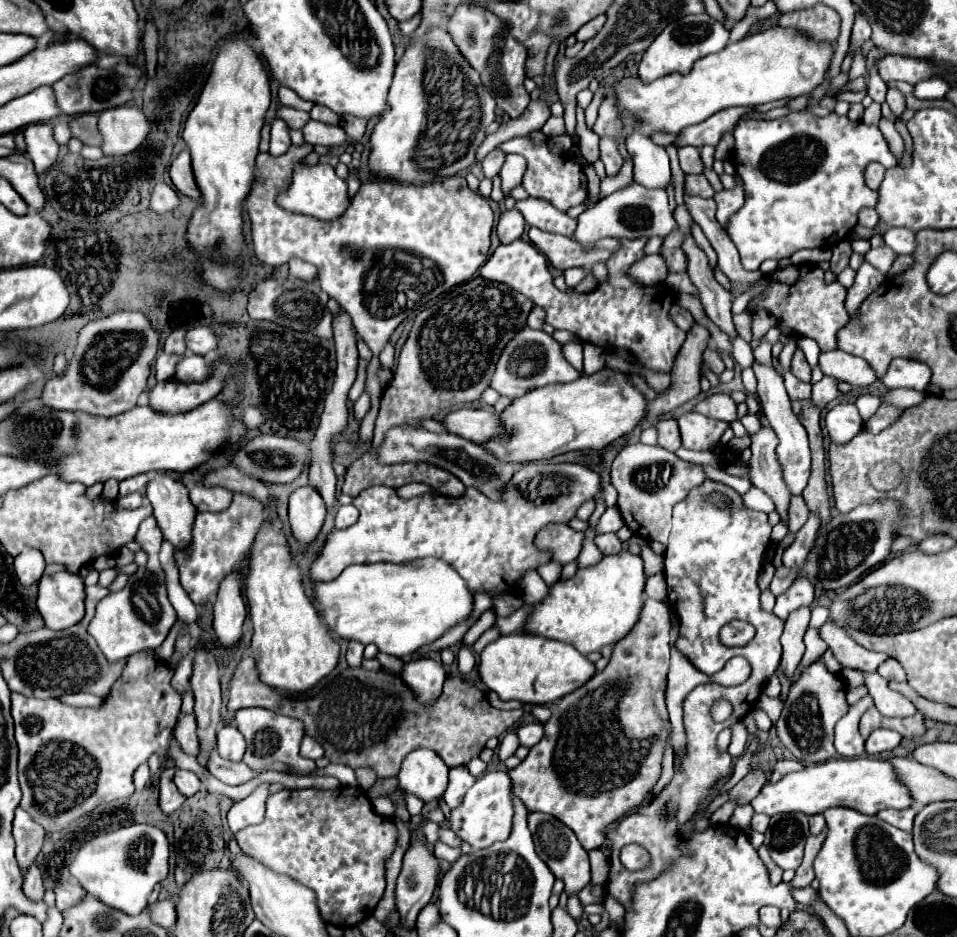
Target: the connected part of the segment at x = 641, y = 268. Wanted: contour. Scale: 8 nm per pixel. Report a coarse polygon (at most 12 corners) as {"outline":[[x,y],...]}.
{"outline":[[660,253],[646,255],[628,271],[640,285],[664,283]]}

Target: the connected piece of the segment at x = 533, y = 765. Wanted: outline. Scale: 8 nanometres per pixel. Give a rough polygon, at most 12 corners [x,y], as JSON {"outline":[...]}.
{"outline":[[670,607],[508,771],[586,851],[648,801],[672,731]]}

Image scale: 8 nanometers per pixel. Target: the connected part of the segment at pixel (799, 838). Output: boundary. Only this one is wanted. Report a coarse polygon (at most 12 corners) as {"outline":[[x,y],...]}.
{"outline":[[808,815],[770,817],[764,845],[780,869],[802,863]]}

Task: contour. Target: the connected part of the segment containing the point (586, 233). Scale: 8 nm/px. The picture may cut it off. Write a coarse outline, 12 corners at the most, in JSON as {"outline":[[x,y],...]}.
{"outline":[[630,183],[578,217],[574,239],[666,237],[662,189]]}

